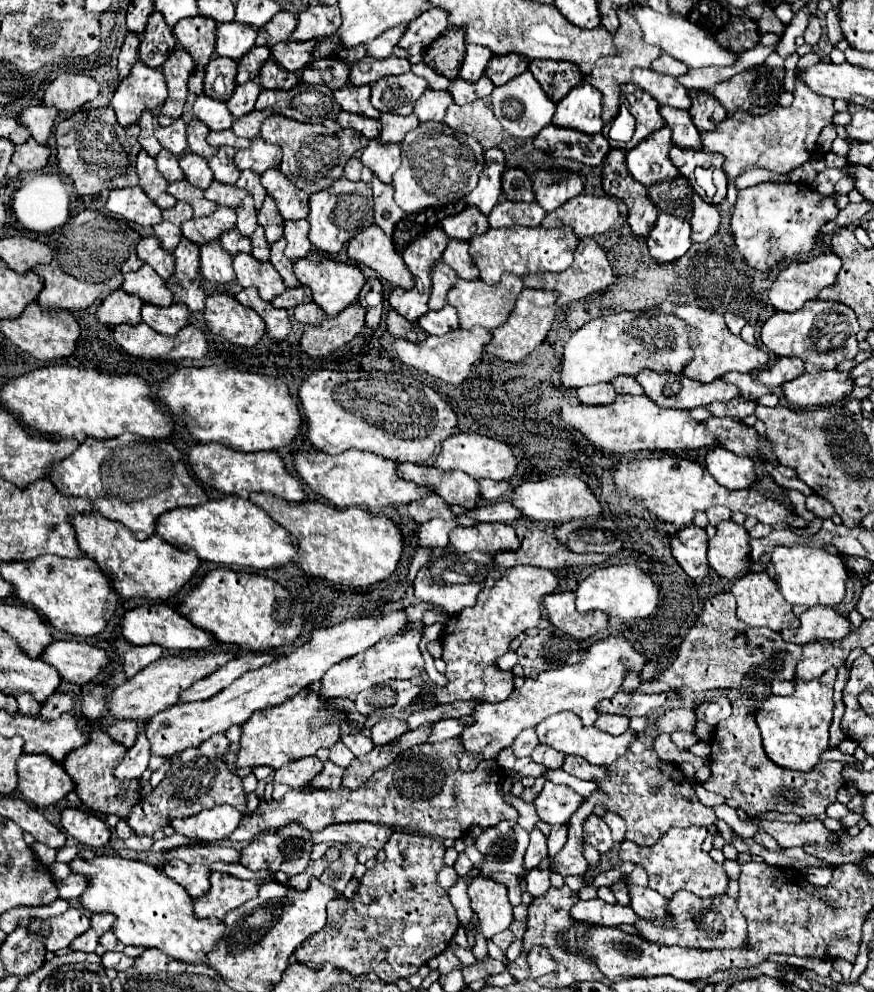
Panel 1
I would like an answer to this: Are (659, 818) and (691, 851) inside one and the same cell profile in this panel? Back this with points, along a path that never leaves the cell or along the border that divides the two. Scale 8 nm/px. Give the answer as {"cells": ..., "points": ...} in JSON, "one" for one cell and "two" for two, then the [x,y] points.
{"cells":"two","points":[[625,838],[639,846],[651,847],[669,830],[687,829],[689,826],[694,825],[707,827]]}

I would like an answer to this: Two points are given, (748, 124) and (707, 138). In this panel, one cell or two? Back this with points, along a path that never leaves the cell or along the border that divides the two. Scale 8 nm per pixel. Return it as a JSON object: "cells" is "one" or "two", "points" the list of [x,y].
{"cells":"one","points":[[728,133]]}

